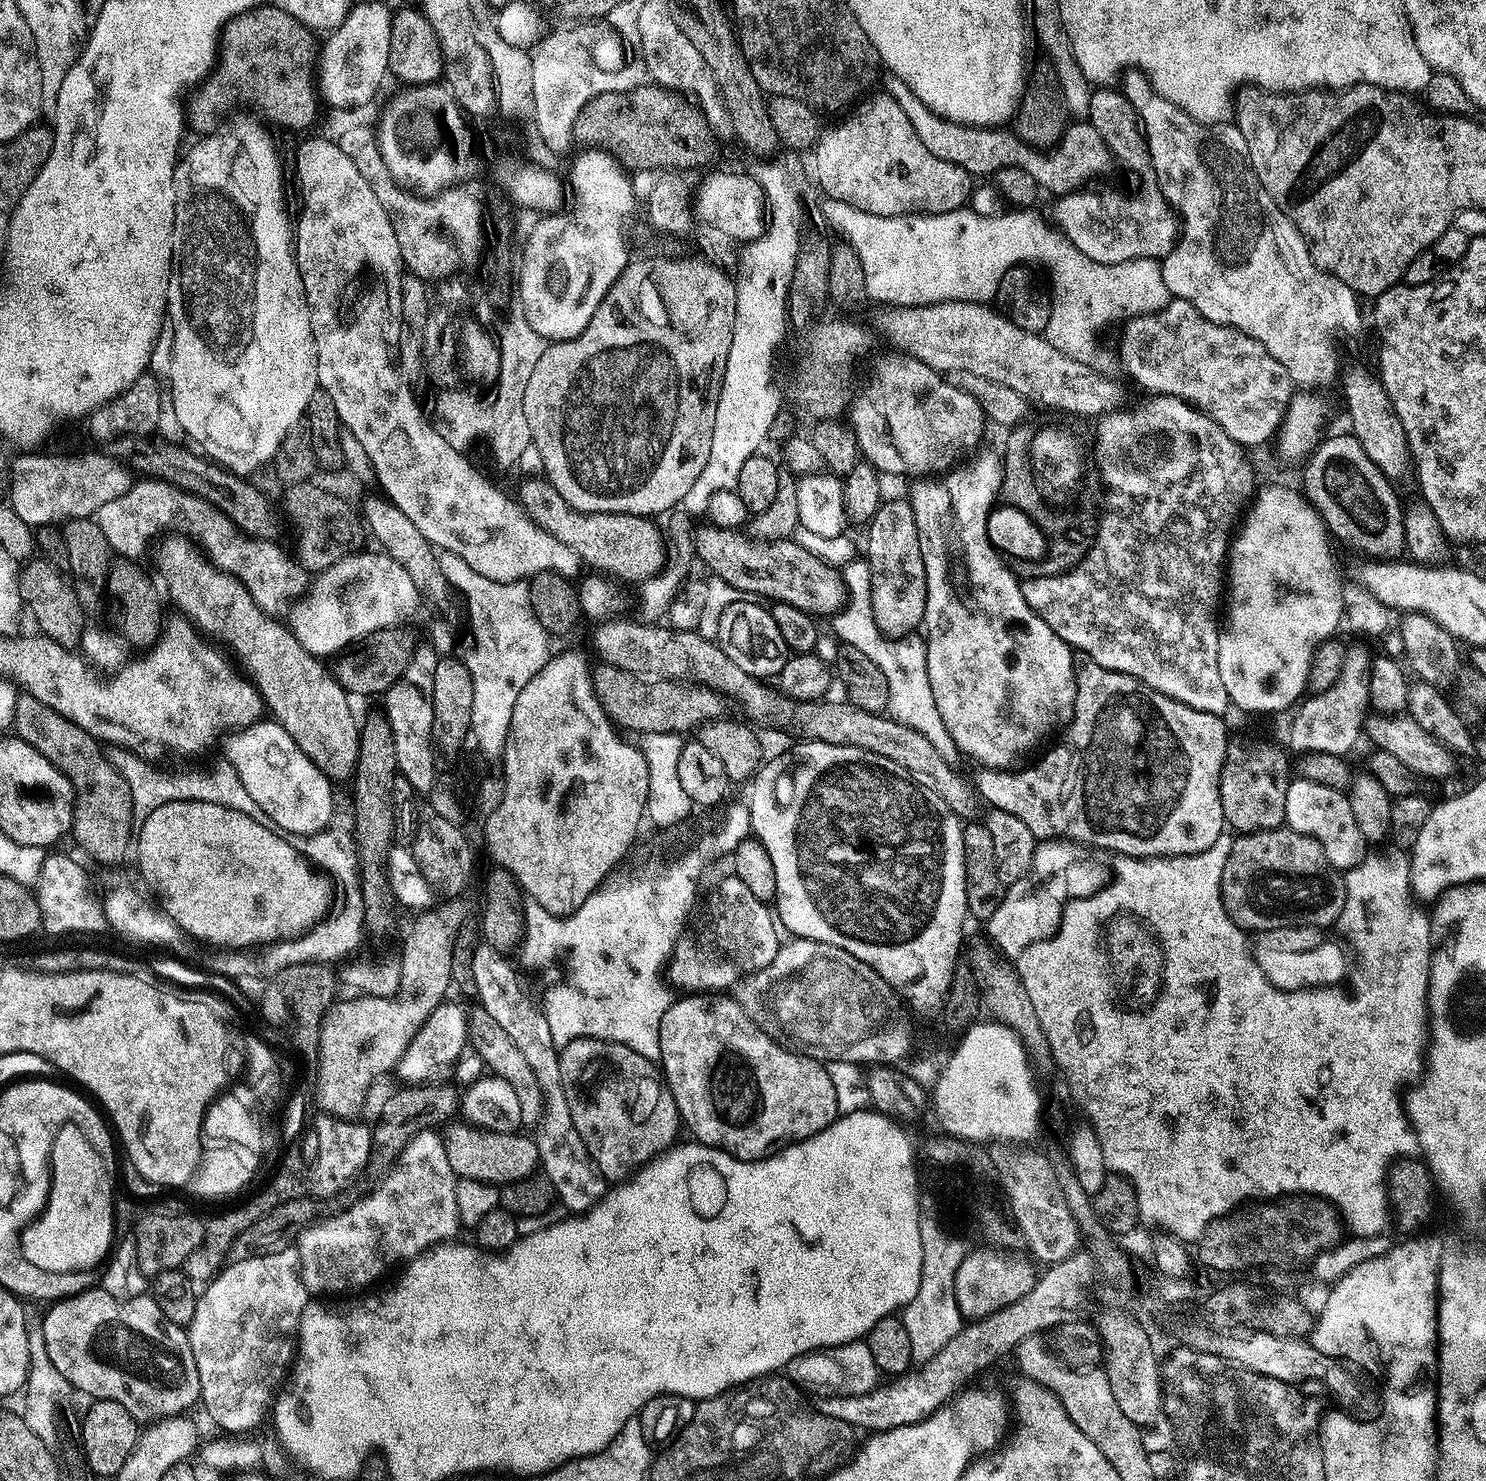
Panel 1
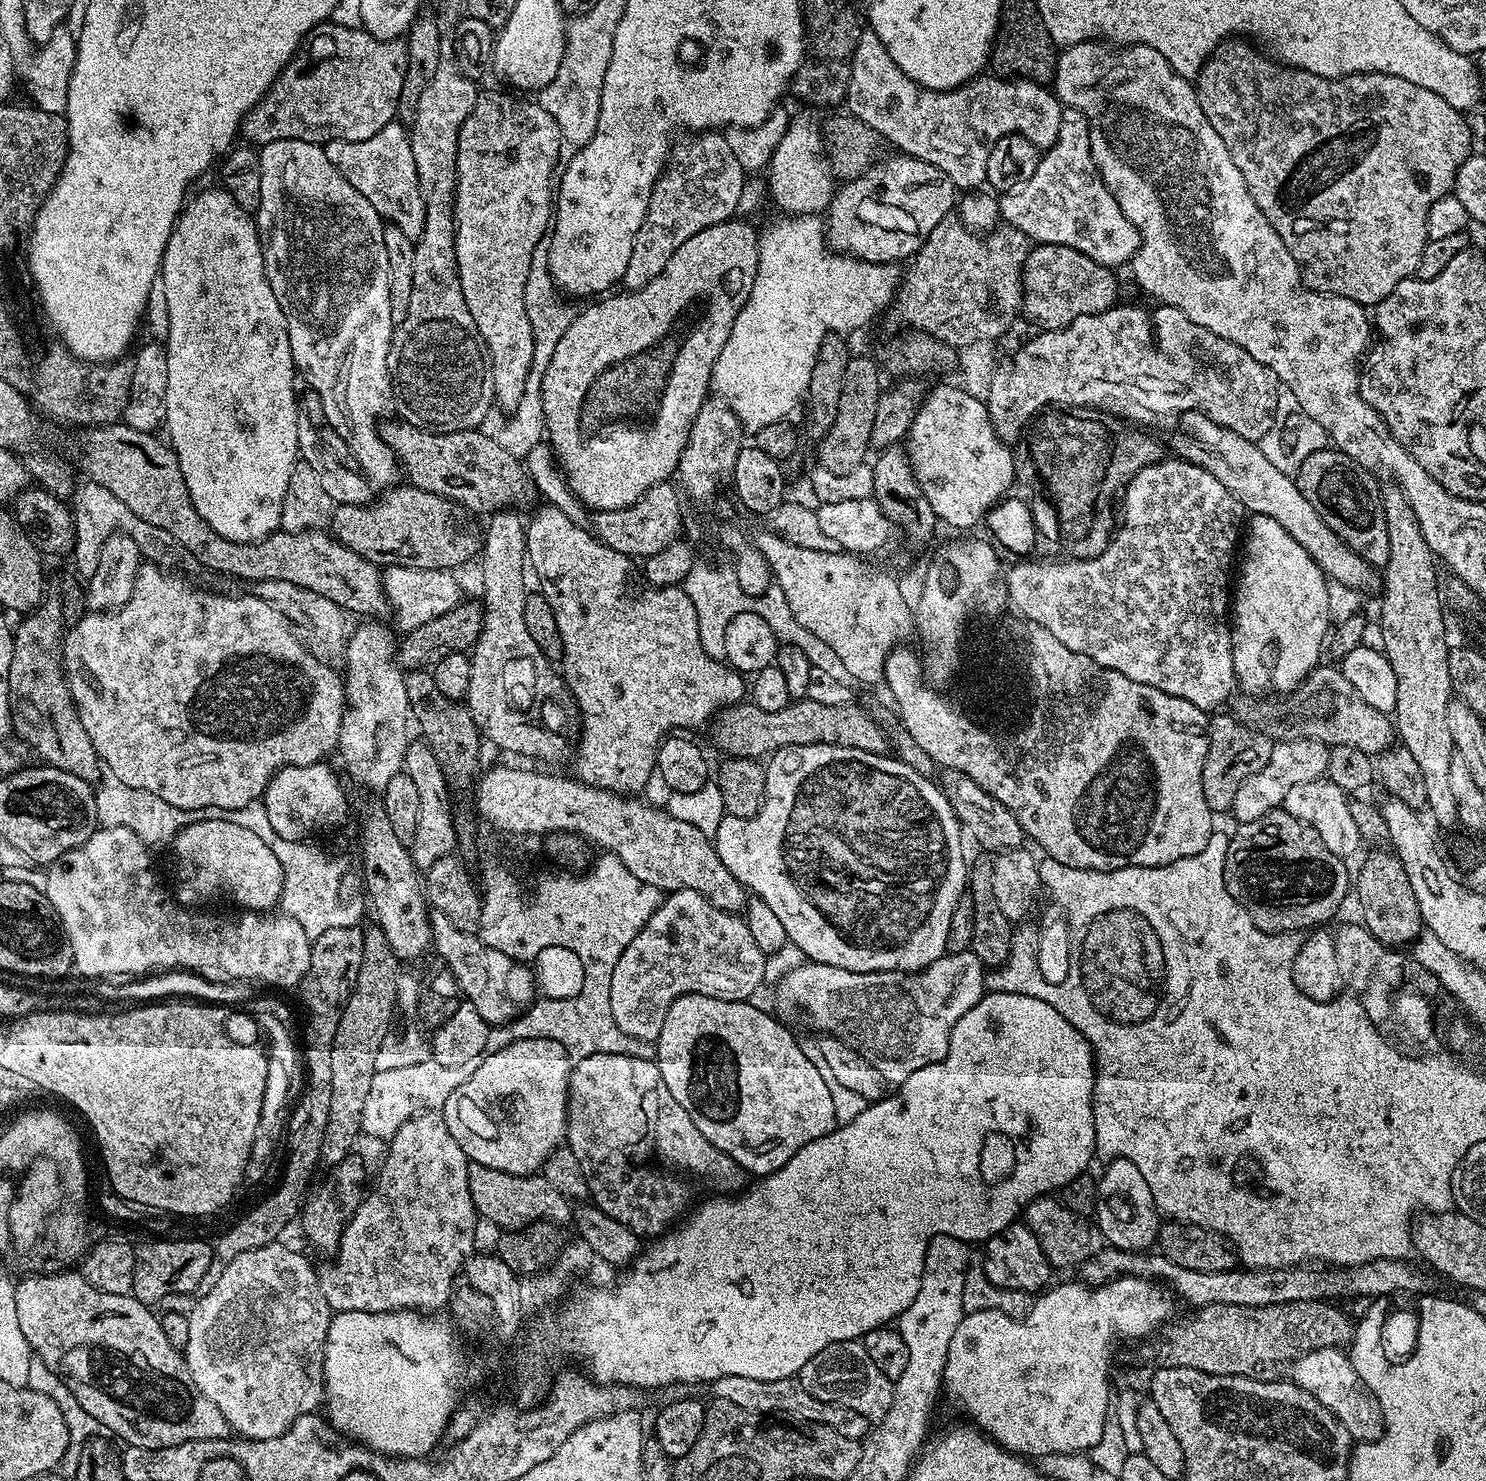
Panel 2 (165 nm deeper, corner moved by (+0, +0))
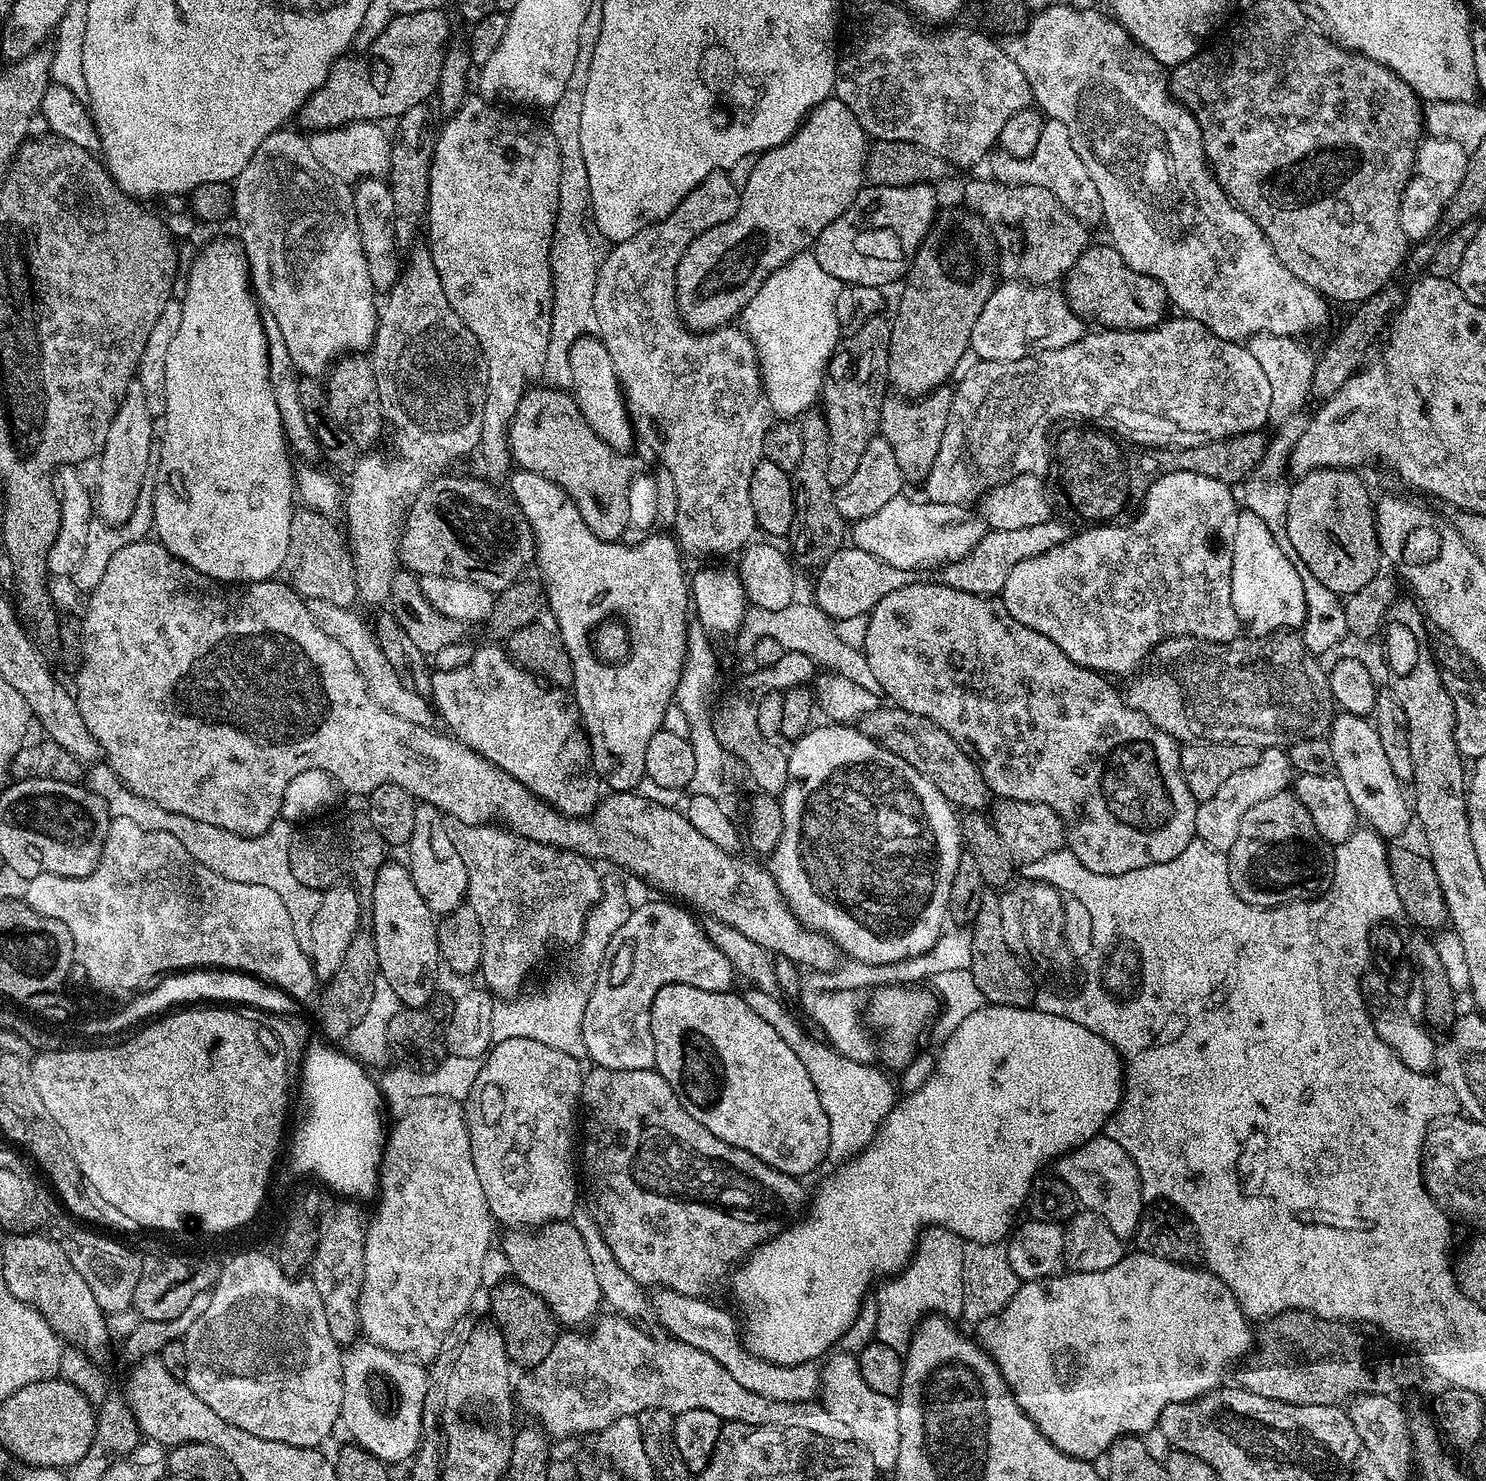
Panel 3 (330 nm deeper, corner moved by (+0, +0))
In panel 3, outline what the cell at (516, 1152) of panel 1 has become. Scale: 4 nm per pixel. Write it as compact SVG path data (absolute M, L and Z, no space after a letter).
M571 1222L546 1224L536 1231L508 1230L505 1233L502 1247L506 1258L510 1258L515 1283L538 1294L555 1316L557 1325L576 1330L601 1311L602 1297L590 1253L586 1250L586 1242L582 1242L582 1234L578 1234Z

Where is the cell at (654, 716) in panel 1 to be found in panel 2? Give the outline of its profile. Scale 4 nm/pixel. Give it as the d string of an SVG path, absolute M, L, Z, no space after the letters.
M807 698L791 703L773 713L759 709L753 702L729 704L720 709L711 721L712 740L728 756L764 758L786 746L810 746L833 744L854 750L866 750L870 754L885 755L890 743L885 725L882 726L856 702L842 705L826 705Z

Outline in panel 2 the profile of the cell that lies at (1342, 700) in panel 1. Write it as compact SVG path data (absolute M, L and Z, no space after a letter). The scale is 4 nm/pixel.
M1293 738L1273 743L1270 762L1250 773L1238 786L1230 812L1237 816L1240 824L1249 824L1283 805L1286 794L1293 786L1302 782L1321 779L1328 771L1329 745L1320 740Z

